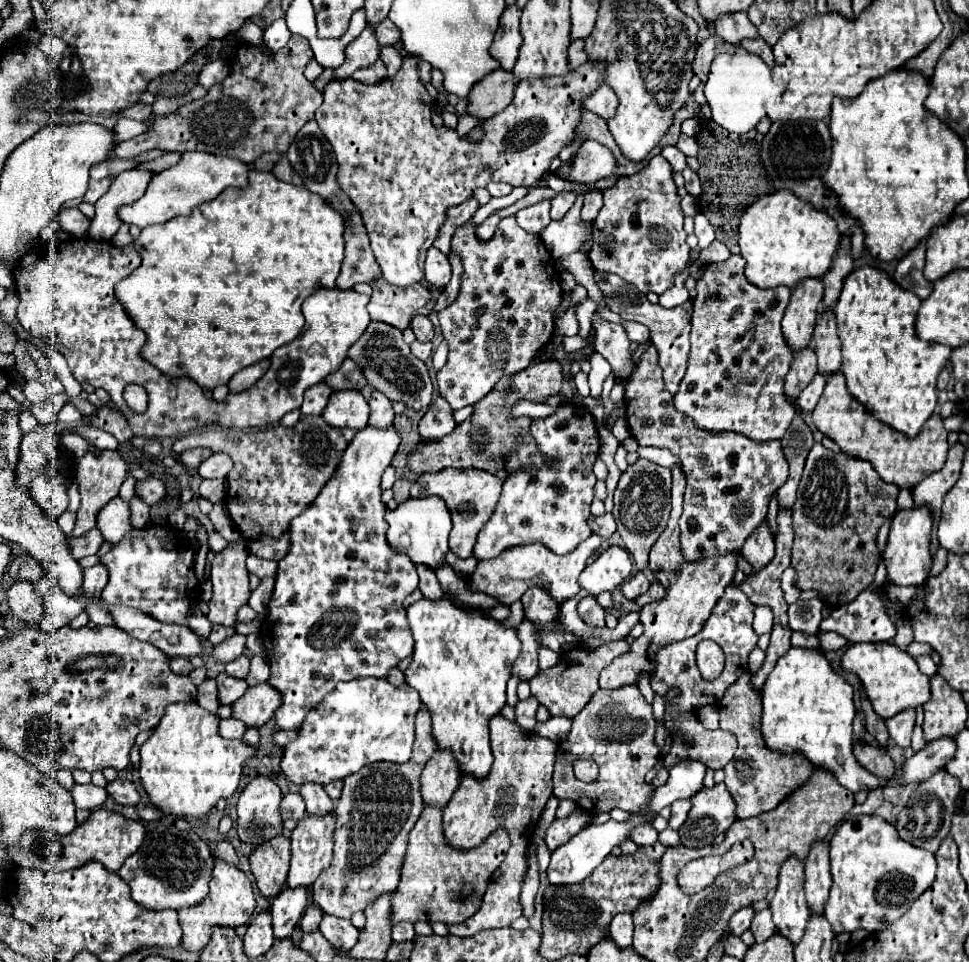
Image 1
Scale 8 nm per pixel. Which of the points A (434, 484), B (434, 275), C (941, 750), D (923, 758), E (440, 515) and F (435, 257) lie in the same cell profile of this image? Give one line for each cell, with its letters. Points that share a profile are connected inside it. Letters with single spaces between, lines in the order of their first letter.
A
B F
C D
E

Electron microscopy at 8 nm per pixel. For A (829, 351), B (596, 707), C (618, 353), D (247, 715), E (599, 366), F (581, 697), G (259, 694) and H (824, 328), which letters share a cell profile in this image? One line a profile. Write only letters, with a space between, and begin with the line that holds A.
A H
B
C
D G
E
F

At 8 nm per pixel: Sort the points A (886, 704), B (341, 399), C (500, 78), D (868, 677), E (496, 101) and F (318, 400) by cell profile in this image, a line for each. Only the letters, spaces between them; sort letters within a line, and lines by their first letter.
A D
B
C E
F

